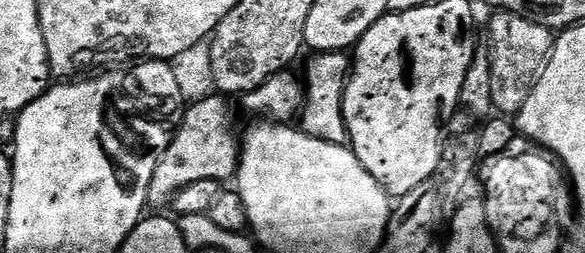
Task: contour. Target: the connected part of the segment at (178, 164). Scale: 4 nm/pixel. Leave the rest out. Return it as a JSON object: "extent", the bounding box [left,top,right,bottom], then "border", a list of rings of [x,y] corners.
{"extent":[149,95,242,205],"border":[[[211,95],[197,104],[187,105],[166,154],[162,154],[158,162],[158,170],[154,170],[154,178],[150,178],[149,205],[171,205],[176,195],[186,186],[190,186],[190,182],[203,180],[227,182],[235,177],[240,167],[242,140],[238,132],[236,136],[236,120],[228,109],[229,101],[223,95]]]}

